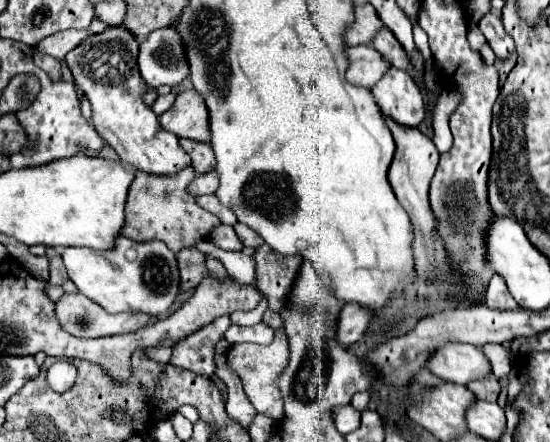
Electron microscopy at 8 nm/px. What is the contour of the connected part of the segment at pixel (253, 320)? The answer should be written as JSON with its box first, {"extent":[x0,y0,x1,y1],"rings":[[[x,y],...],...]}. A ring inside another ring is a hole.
{"extent":[229,297,268,326],"rings":[[[263,297],[261,302],[253,310],[249,312],[235,312],[229,318],[231,318],[233,326],[253,326],[262,321],[263,314],[267,308],[268,303],[266,302],[266,298]]]}

